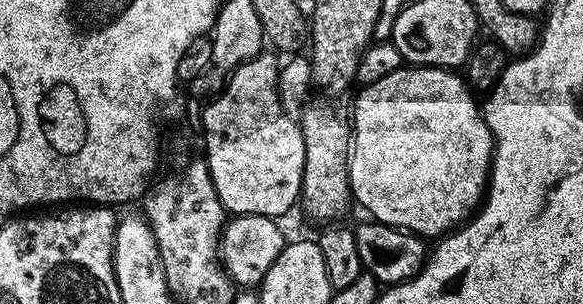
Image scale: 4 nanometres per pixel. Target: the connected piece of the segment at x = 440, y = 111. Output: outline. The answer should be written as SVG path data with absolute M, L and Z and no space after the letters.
M401 67L380 81L375 88L368 87L356 98L354 110L354 128L352 131L352 147L348 155L348 182L352 188L355 204L361 205L373 221L379 221L392 229L401 229L417 235L421 239L439 239L449 232L448 209L456 209L459 205L475 206L483 198L488 183L488 170L492 168L492 132L488 120L482 112L482 105L476 102L468 85L459 77L460 73L444 68Z

